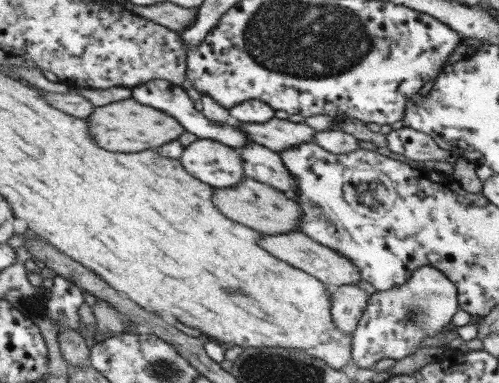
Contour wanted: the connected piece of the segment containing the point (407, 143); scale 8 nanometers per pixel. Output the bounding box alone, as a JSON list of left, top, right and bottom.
[386,126,458,167]

